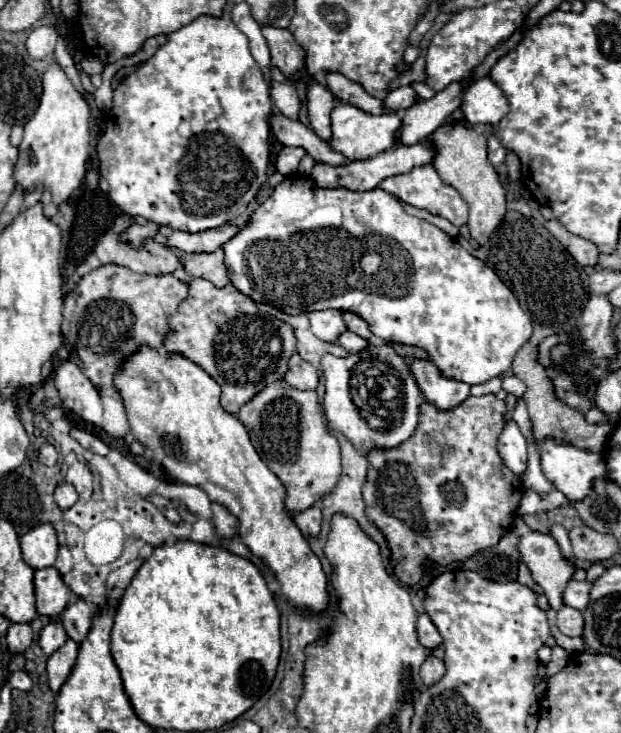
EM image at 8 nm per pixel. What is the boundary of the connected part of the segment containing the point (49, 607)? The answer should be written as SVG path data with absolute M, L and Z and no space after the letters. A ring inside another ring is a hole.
M54 567L36 571L36 609L38 615L60 615L68 605L70 589Z

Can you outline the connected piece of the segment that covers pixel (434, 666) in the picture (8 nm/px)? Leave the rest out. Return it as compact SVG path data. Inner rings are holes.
M430 655L430 657L424 661L422 669L420 669L420 677L422 677L424 685L430 687L430 685L438 683L438 681L444 677L444 671L446 671L444 661L440 661L440 659L436 659L434 655Z

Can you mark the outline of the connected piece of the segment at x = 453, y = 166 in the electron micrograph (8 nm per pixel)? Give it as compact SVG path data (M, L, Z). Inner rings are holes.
M450 119L448 123L440 125L432 135L428 135L432 143L436 143L436 163L432 163L442 177L444 183L456 187L462 195L462 199L470 207L470 219L468 229L470 235L484 245L488 237L496 231L500 225L504 213L506 213L506 193L498 179L498 173L488 163L488 151L486 151L486 135L478 133L474 127L466 127L462 121Z

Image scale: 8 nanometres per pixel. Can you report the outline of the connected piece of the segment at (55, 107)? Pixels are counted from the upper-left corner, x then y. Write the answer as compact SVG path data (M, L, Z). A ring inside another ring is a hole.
M58 63L50 65L42 75L42 99L34 113L34 117L24 125L24 139L18 147L18 163L14 165L14 181L22 187L24 195L30 193L36 185L48 189L52 193L52 203L62 205L70 199L70 195L80 187L86 175L86 161L90 157L90 107L86 105L84 97L74 89L66 73Z

